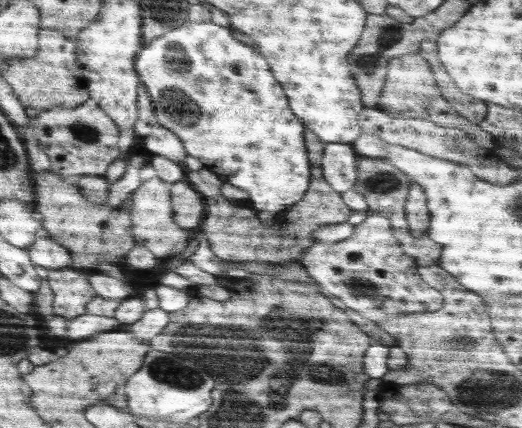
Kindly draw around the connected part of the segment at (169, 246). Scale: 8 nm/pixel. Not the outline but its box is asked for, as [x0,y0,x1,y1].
[130,177,190,257]

